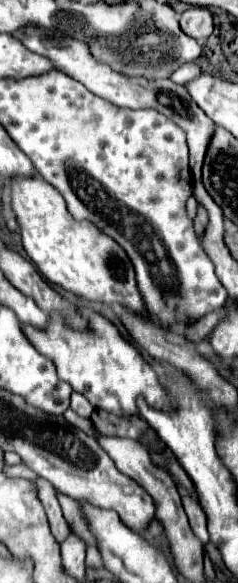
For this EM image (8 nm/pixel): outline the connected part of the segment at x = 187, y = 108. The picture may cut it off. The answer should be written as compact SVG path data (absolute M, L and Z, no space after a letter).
M27 28L25 34L17 34L17 38L33 52L47 56L49 60L55 62L55 66L59 70L63 70L65 74L69 74L71 78L75 78L77 82L81 82L83 86L87 86L93 94L123 106L123 108L153 108L159 110L161 114L165 114L167 118L171 118L181 130L185 130L187 134L187 144L189 144L189 162L191 162L191 174L193 178L199 182L201 180L201 166L203 166L203 158L205 158L205 150L209 146L209 138L213 136L215 124L209 116L203 114L203 110L193 102L193 98L189 98L189 92L185 90L185 86L179 86L171 80L145 80L145 78L127 78L119 72L113 72L107 64L99 64L91 54L89 54L89 46L85 46L85 42L77 42L73 38L65 38L65 36L47 36L45 30L41 28Z

